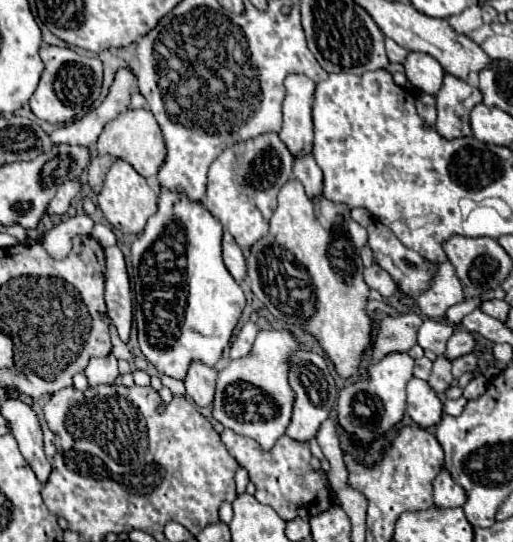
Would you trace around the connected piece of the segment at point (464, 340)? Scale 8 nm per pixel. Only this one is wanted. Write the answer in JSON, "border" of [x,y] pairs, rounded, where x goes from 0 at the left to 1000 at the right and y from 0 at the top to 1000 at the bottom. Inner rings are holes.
{"border":[[[897,605],[881,616],[881,624],[873,627],[873,642],[869,642],[869,661],[885,664],[893,657],[904,657],[904,653],[916,653],[924,649],[928,642],[928,624],[920,613]]]}

